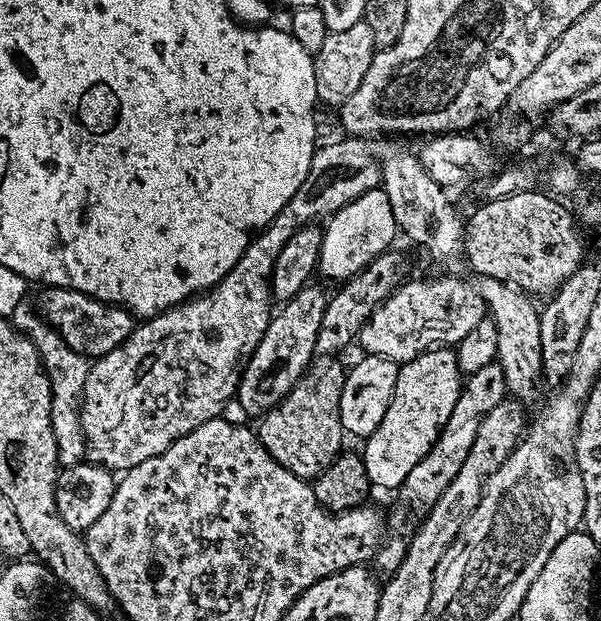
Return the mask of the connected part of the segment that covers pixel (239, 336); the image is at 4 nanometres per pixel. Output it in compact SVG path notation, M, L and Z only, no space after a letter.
M348 142L352 143L328 143L313 150L308 176L302 181L298 193L294 193L274 221L253 238L234 269L226 273L211 291L141 322L144 324L133 330L130 339L118 345L118 349L110 349L110 353L89 366L84 391L80 395L80 428L84 434L87 462L113 473L129 471L134 465L142 465L142 461L150 461L150 457L158 457L158 453L165 451L174 440L186 437L186 433L198 429L198 425L225 414L224 406L233 402L236 384L240 382L242 360L251 355L262 341L262 333L266 333L268 322L273 317L271 277L274 261L278 261L278 253L282 253L282 245L286 245L286 241L303 227L320 221L316 219L327 220L367 191L381 186L377 156L372 156L360 144L363 142Z

